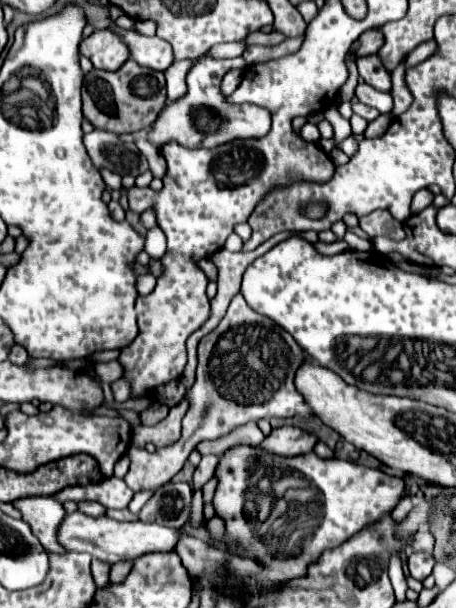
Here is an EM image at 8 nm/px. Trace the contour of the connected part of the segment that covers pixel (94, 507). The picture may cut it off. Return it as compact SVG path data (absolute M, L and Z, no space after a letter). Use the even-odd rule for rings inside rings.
M79 502L79 512L97 518L97 516L105 514L105 506L101 506L99 502Z

